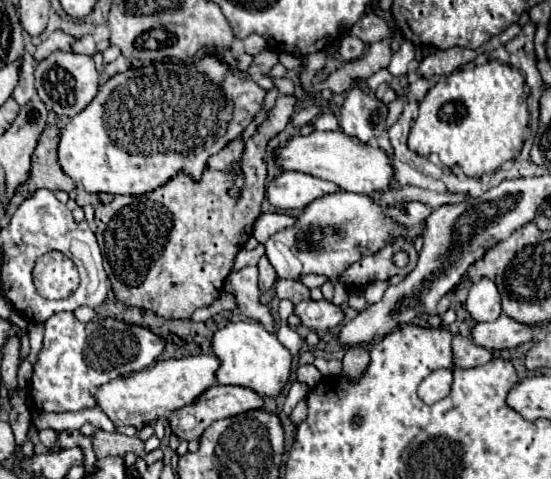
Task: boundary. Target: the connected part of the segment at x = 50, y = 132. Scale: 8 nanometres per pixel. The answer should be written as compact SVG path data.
M47 125L33 153L31 177L23 187L19 187L19 193L35 193L39 189L69 193L77 187L75 181L63 173L57 161L57 145L59 145L59 127Z

